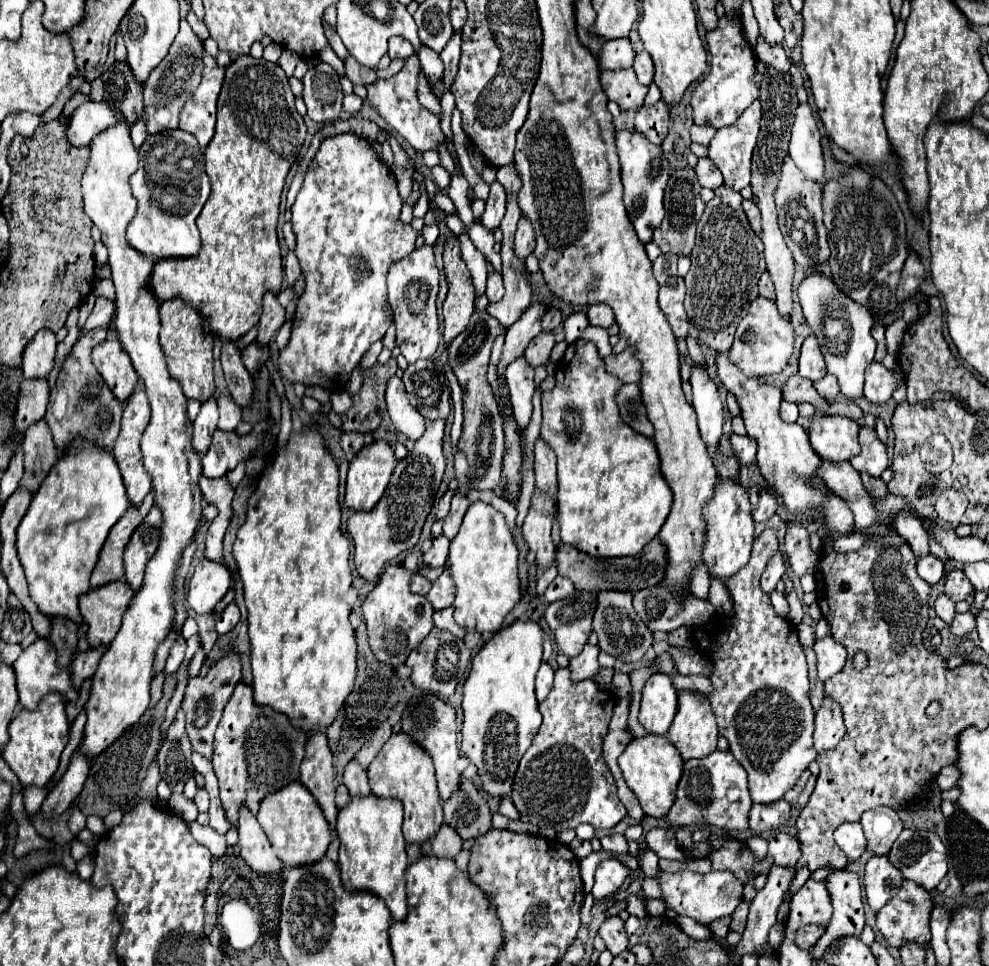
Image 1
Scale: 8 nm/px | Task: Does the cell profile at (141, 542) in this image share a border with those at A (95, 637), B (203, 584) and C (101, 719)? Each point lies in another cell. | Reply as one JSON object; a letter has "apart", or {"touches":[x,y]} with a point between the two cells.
{"A":{"touches":[129,585]},"B":"apart","C":{"touches":[157,545]}}

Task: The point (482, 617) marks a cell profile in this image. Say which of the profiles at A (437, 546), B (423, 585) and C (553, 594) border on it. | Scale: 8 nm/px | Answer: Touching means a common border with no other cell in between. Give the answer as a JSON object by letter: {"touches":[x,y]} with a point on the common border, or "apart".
{"A":{"touches":[448,551]},"B":"apart","C":"apart"}

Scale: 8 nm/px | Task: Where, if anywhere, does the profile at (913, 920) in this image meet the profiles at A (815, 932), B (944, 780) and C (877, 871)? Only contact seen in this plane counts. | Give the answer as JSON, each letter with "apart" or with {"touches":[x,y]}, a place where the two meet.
{"A":"apart","B":"apart","C":{"touches":[891,897]}}

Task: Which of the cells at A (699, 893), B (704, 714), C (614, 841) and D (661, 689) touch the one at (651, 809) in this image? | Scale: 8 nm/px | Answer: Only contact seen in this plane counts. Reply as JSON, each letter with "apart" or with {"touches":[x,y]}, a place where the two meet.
{"A":"apart","B":{"touches":[675,747]},"C":"apart","D":{"touches":[657,734]}}

